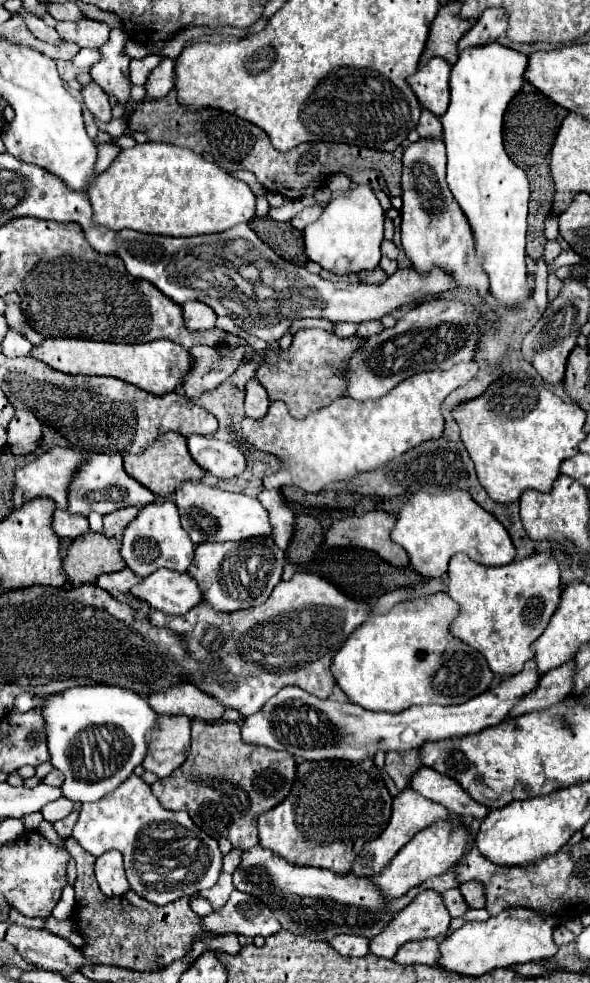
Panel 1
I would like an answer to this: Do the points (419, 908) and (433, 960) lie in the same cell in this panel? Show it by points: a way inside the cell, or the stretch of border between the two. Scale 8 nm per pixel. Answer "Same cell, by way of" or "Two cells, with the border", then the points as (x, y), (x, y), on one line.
Two cells, with the border (394, 958), (395, 954), (397, 953), (397, 950), (404, 943), (424, 939), (438, 939), (438, 941), (440, 941)

